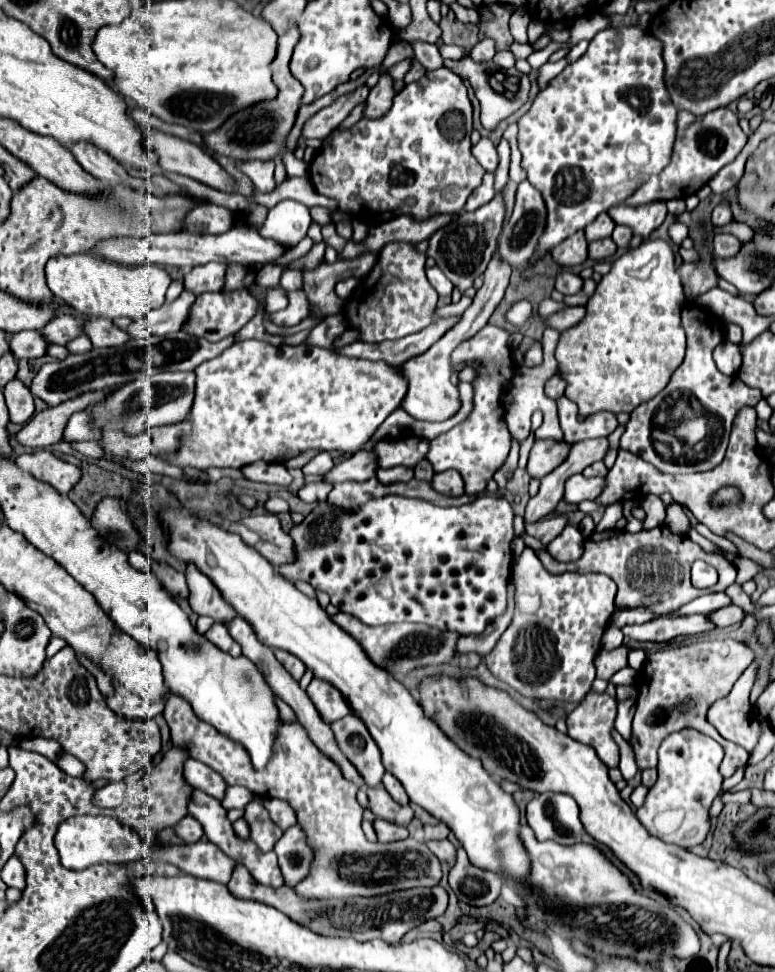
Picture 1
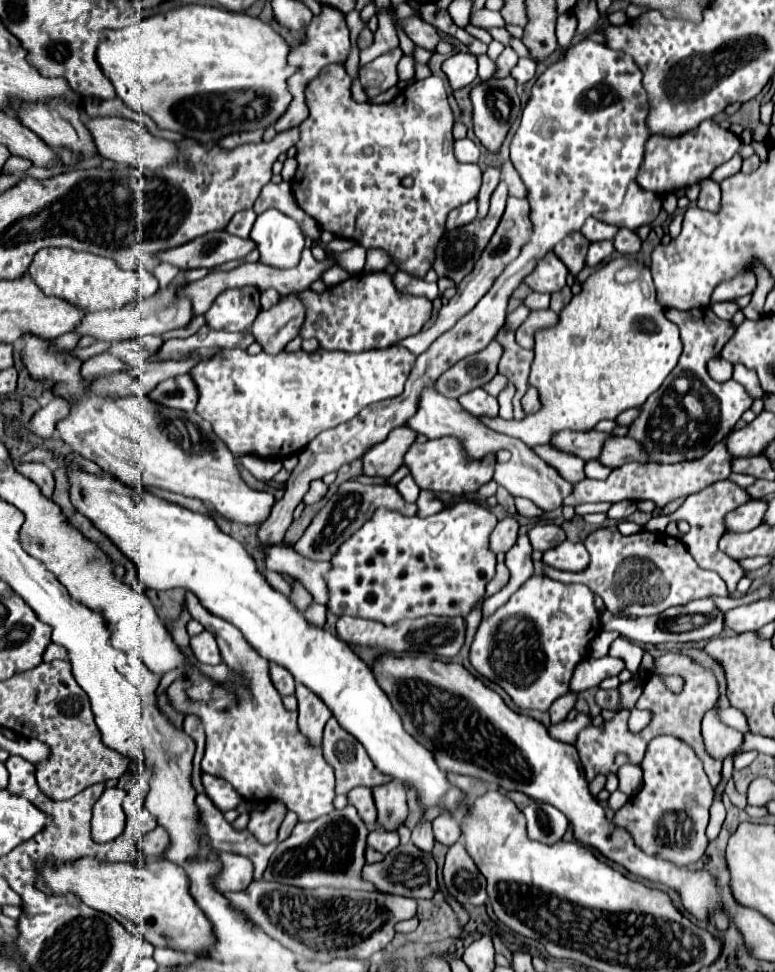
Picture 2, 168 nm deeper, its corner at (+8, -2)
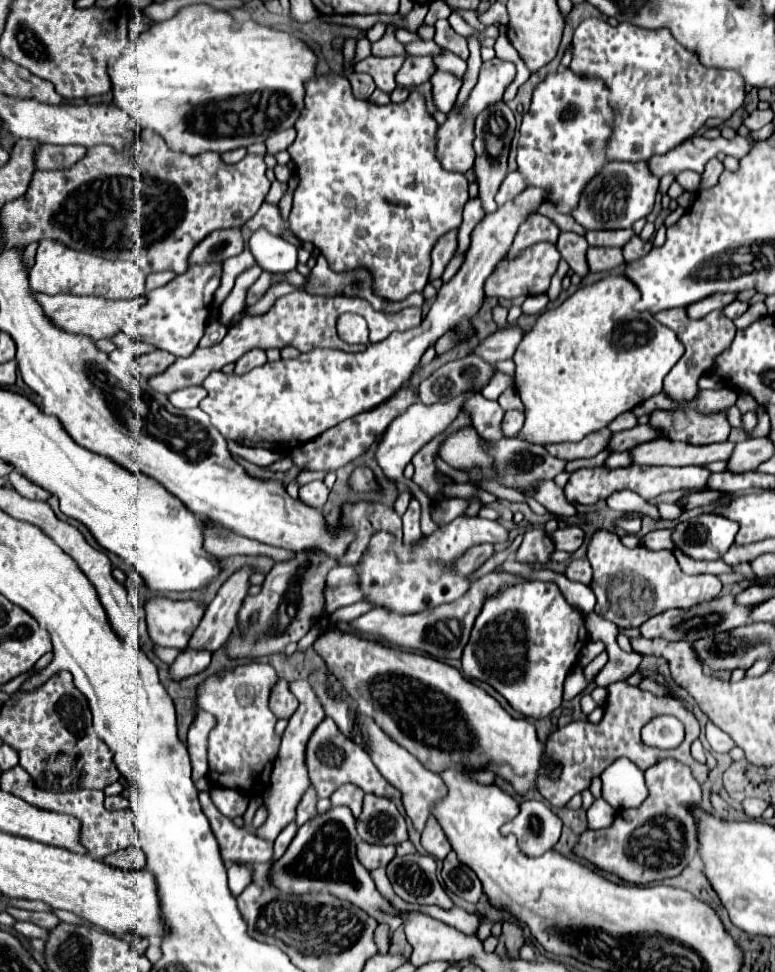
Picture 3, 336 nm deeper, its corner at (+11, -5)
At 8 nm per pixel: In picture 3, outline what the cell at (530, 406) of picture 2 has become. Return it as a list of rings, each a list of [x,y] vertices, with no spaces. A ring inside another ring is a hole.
[[[506,411],[504,415],[504,435],[506,437],[516,437],[522,425],[524,425],[524,411]]]

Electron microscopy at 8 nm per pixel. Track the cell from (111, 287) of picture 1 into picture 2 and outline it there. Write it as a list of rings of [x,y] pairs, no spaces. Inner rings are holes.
[[[41,248],[29,266],[29,274],[47,296],[59,296],[87,312],[121,308],[137,298],[155,294],[159,288],[157,278],[147,270],[123,270],[111,258],[71,248]]]

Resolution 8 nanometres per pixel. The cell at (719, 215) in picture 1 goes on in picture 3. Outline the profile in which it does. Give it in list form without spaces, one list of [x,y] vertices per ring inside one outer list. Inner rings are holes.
[[[684,171],[676,177],[676,181],[686,189],[686,191],[692,191],[692,193],[698,193],[700,191],[700,175],[698,173],[692,173],[692,171]]]

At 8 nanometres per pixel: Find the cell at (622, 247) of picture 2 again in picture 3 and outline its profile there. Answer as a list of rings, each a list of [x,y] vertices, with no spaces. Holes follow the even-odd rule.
[[[634,235],[634,237],[622,247],[622,253],[624,253],[626,263],[630,263],[630,261],[636,261],[636,259],[640,259],[642,255],[646,255],[650,249],[652,249],[652,243],[650,243],[650,241],[642,241],[638,235]]]

